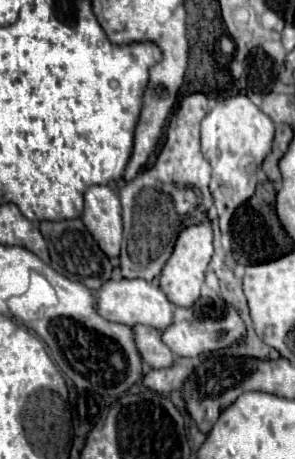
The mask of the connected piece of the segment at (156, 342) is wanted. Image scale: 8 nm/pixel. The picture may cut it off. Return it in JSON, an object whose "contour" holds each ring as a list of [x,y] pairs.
{"contour":[[[136,325],[134,331],[136,331],[136,345],[144,363],[148,363],[154,369],[164,369],[174,365],[174,353],[164,345],[162,331],[146,325]]]}

